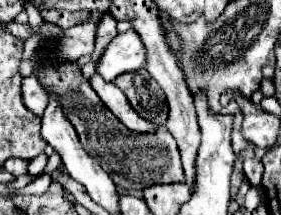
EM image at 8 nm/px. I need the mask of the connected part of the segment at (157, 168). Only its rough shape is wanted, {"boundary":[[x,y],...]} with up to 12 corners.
{"boundary":[[77,63],[37,73],[115,185],[183,183],[165,125],[133,133]]}

